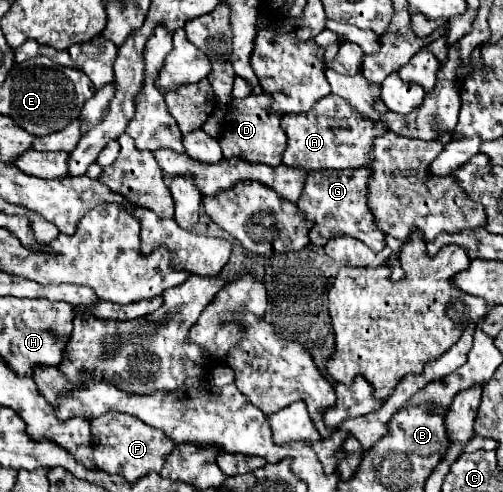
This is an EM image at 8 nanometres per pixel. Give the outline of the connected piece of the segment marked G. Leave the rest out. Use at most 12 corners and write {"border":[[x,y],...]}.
{"border":[[369,169],[309,173],[299,209],[313,245],[385,233],[365,201]]}

